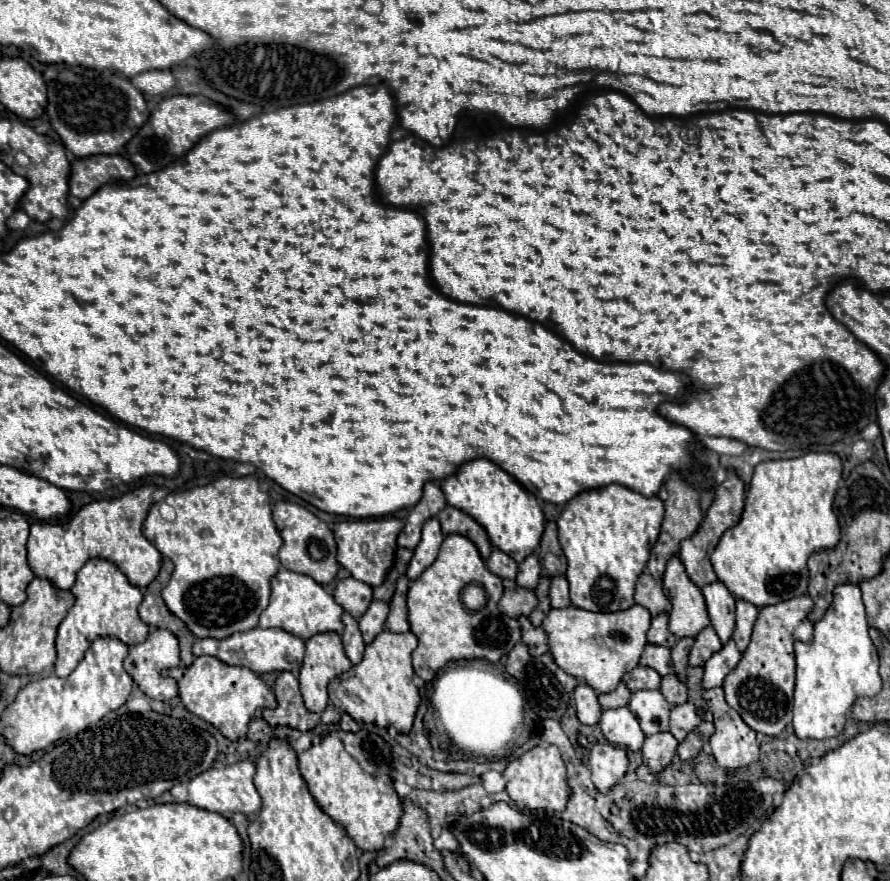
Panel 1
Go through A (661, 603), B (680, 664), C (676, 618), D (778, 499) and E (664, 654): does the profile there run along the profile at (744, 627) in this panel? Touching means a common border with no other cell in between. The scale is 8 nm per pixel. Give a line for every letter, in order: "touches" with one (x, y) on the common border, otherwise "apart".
A: apart
B: apart
C: apart
D: touches (749, 602)
E: apart

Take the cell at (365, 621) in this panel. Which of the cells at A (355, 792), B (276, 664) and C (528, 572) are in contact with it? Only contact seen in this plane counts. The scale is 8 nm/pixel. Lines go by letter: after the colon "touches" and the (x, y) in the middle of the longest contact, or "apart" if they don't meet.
A: apart
B: apart
C: apart

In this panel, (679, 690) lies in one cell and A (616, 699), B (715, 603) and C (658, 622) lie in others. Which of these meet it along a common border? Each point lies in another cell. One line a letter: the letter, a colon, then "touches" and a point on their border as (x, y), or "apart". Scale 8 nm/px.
A: apart
B: apart
C: apart

